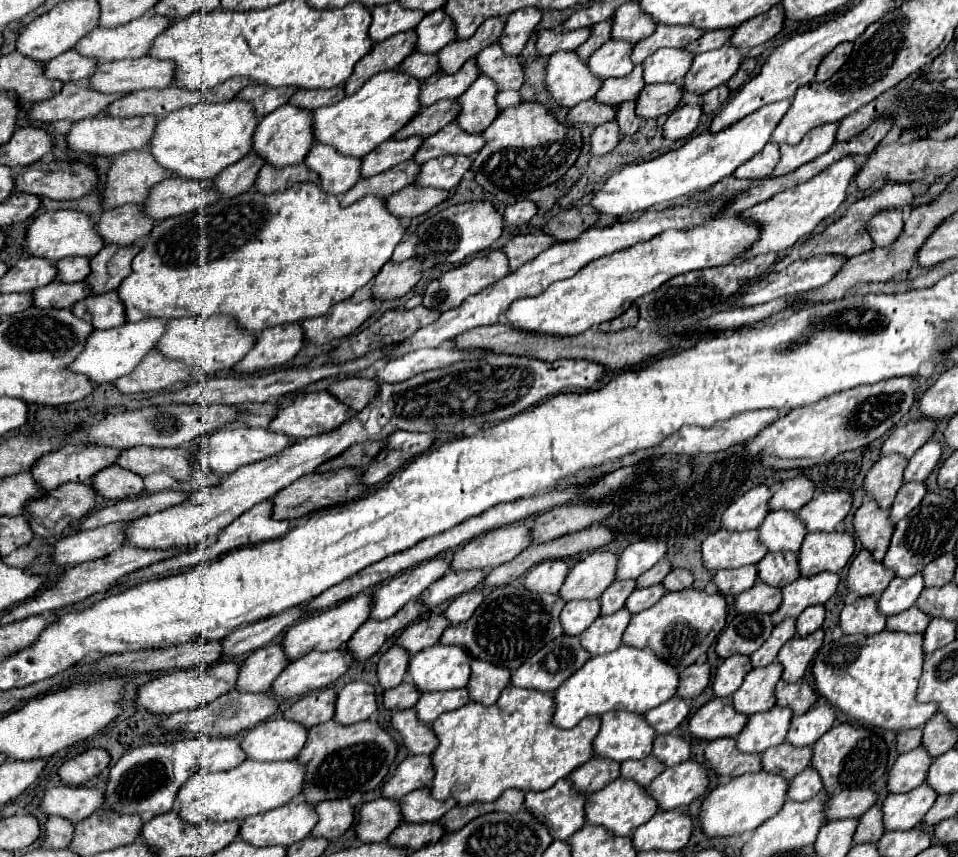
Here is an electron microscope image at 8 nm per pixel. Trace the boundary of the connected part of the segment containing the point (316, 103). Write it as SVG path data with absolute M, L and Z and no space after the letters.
M338 86L338 88L332 88L332 90L298 90L290 104L296 104L300 108L308 108L308 110L316 110L316 108L322 108L322 106L330 106L330 104L336 104L344 98L344 86Z

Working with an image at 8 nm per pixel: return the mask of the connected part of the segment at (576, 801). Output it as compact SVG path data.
M560 780L544 792L528 792L524 804L548 826L554 840L568 840L586 822L584 802L584 792L578 792L570 780Z

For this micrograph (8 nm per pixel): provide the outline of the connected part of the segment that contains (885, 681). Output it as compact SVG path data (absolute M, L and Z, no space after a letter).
M840 626L826 628L826 638L822 648L818 650L812 666L812 674L816 678L816 686L820 696L824 696L832 706L840 708L844 714L848 714L854 722L860 722L864 726L878 726L888 730L908 730L908 728L920 728L924 726L932 714L936 714L936 702L916 702L916 688L922 674L924 664L924 650L922 634L906 634L906 632L890 632L884 630L880 634L842 634Z

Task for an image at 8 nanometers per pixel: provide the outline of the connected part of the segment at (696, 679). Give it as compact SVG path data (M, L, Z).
M702 662L702 664L692 664L684 672L680 672L680 686L678 686L676 696L686 698L686 700L696 698L708 686L710 670L712 666L708 662Z

